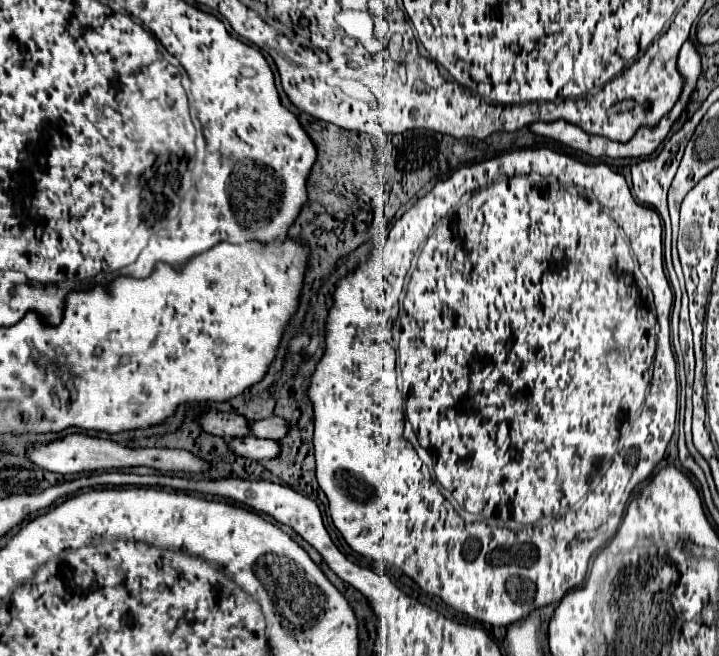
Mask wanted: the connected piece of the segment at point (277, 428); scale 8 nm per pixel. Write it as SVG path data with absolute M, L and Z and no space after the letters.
M270 416L270 418L264 418L264 420L256 420L256 422L250 422L250 434L256 436L256 438L268 438L268 440L280 440L288 426L282 418L278 416Z

